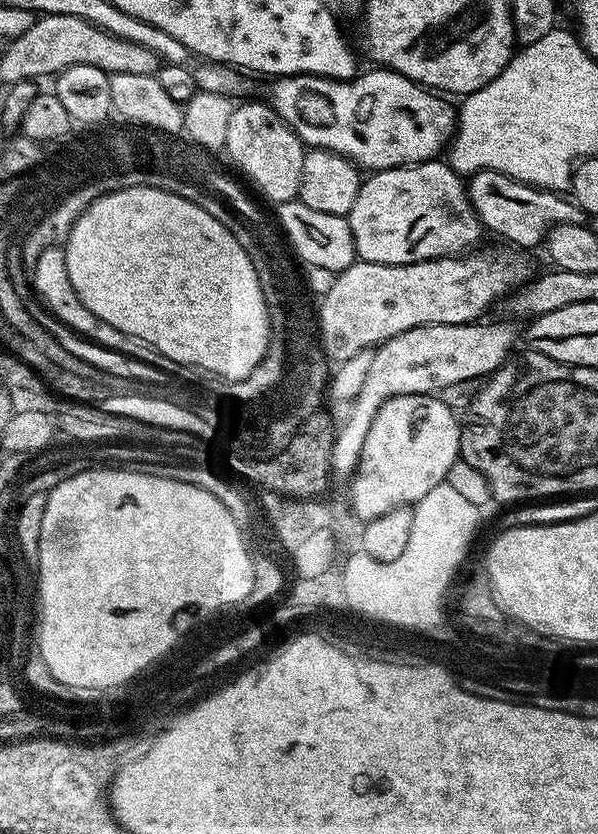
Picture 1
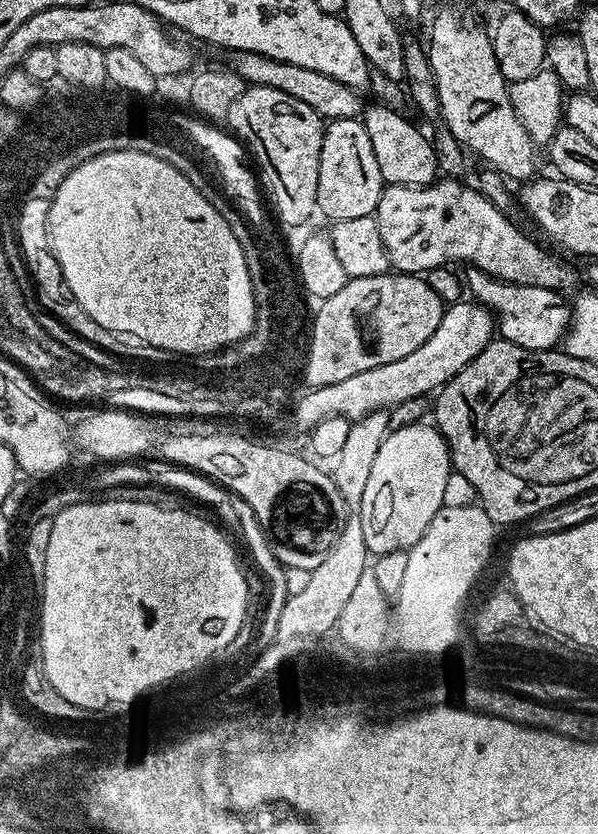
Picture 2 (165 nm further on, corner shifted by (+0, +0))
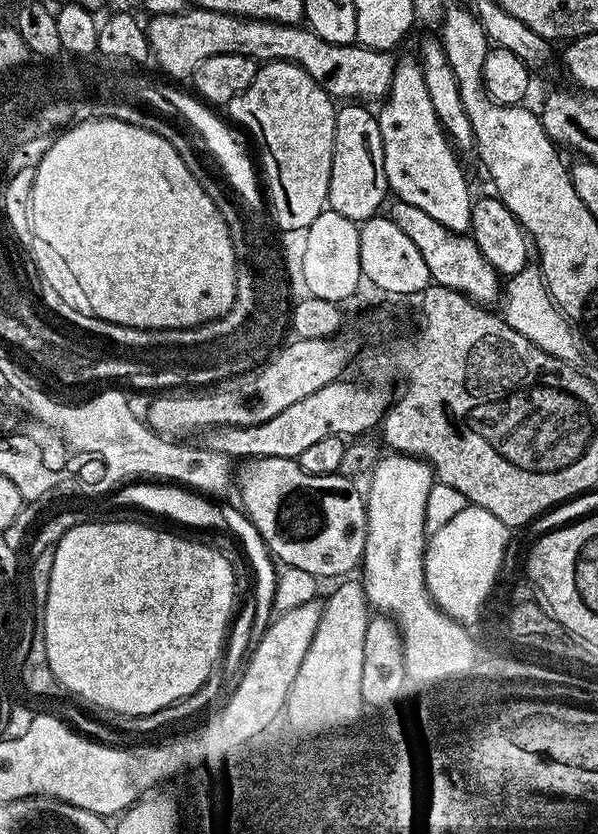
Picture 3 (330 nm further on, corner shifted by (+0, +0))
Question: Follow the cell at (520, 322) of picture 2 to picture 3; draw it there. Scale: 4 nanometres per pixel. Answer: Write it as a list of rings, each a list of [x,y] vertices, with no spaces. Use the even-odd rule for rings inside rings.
[[[393,199],[390,219],[422,250],[422,258],[426,261],[426,270],[430,270],[432,284],[440,284],[443,288],[458,290],[464,296],[469,296],[475,304],[492,306],[502,296],[502,276],[479,252],[478,246],[471,235],[452,232],[442,222],[427,216],[426,212],[416,206],[408,205],[406,201]]]

